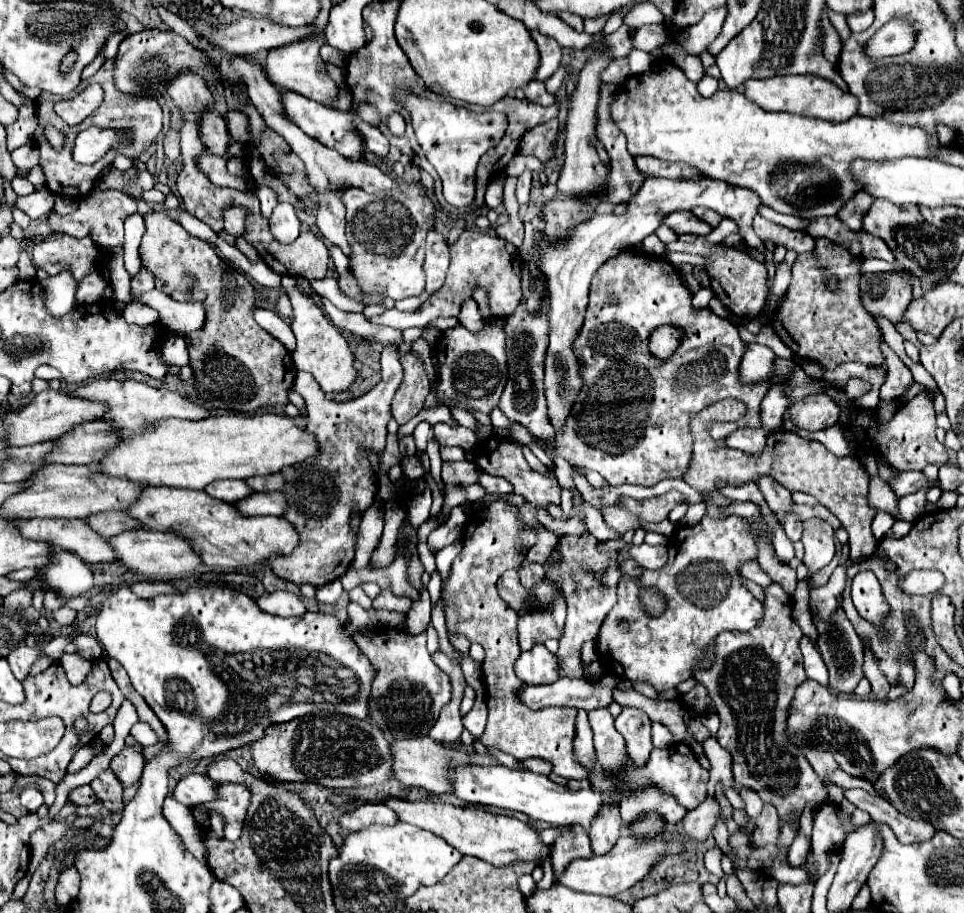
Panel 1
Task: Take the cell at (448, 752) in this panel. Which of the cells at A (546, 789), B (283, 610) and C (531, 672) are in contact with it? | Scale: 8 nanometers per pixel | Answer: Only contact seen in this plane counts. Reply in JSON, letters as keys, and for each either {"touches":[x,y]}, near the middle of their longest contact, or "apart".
{"A":{"touches":[451,775]},"B":"apart","C":"apart"}

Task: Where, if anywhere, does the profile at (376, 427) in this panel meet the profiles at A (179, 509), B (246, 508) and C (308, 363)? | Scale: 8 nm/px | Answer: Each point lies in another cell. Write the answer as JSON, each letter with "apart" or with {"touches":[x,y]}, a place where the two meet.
{"A":{"touches":[296,547]},"B":{"touches":[287,501]},"C":{"touches":[316,382]}}

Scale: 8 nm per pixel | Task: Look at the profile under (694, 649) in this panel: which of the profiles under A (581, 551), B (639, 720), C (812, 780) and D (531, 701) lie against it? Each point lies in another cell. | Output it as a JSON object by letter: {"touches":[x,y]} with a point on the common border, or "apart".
{"A":{"touches":[611,609]},"B":"apart","C":{"touches":[701,664]},"D":{"touches":[609,674]}}

